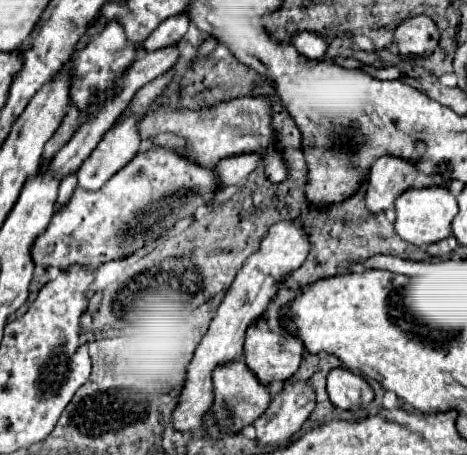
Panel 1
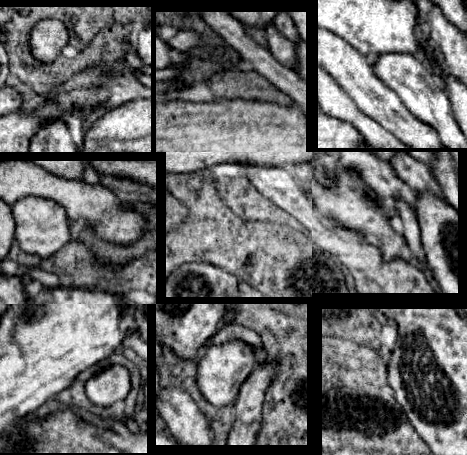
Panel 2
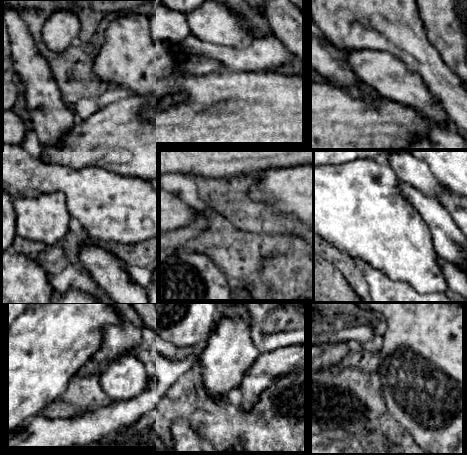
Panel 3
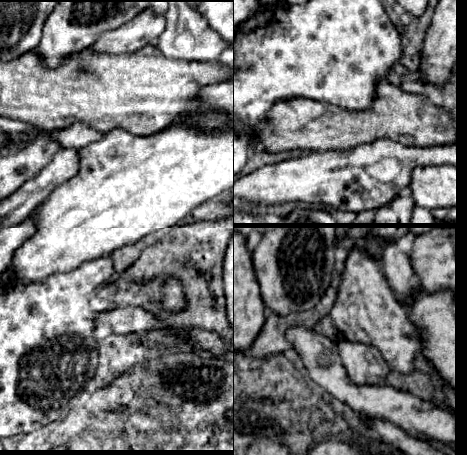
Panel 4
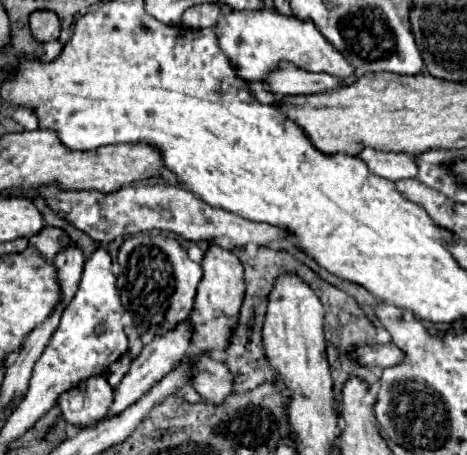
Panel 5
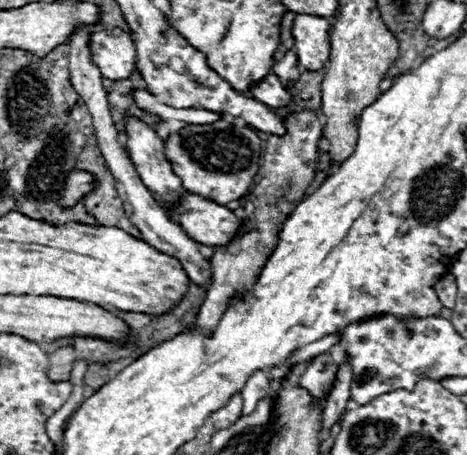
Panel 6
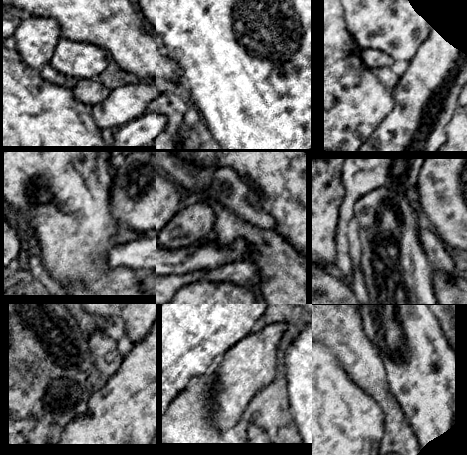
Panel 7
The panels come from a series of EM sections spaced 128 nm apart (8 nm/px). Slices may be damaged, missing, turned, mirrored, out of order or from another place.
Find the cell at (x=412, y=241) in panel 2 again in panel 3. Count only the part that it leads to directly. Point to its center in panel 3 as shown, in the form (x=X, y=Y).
(x=458, y=283)

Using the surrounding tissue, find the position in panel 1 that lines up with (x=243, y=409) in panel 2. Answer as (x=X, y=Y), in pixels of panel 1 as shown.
(x=218, y=420)

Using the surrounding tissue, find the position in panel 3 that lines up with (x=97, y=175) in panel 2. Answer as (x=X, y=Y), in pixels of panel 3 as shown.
(x=100, y=165)

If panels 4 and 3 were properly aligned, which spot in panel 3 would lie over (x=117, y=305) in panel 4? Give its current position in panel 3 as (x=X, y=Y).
(x=364, y=330)

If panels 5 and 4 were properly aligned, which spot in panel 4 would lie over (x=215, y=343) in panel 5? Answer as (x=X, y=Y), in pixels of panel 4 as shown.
(x=239, y=312)

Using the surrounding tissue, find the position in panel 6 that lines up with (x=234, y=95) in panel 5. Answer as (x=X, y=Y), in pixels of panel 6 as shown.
(x=359, y=290)

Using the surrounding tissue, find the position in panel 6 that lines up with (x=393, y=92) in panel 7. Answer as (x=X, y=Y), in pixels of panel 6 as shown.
(x=431, y=324)

